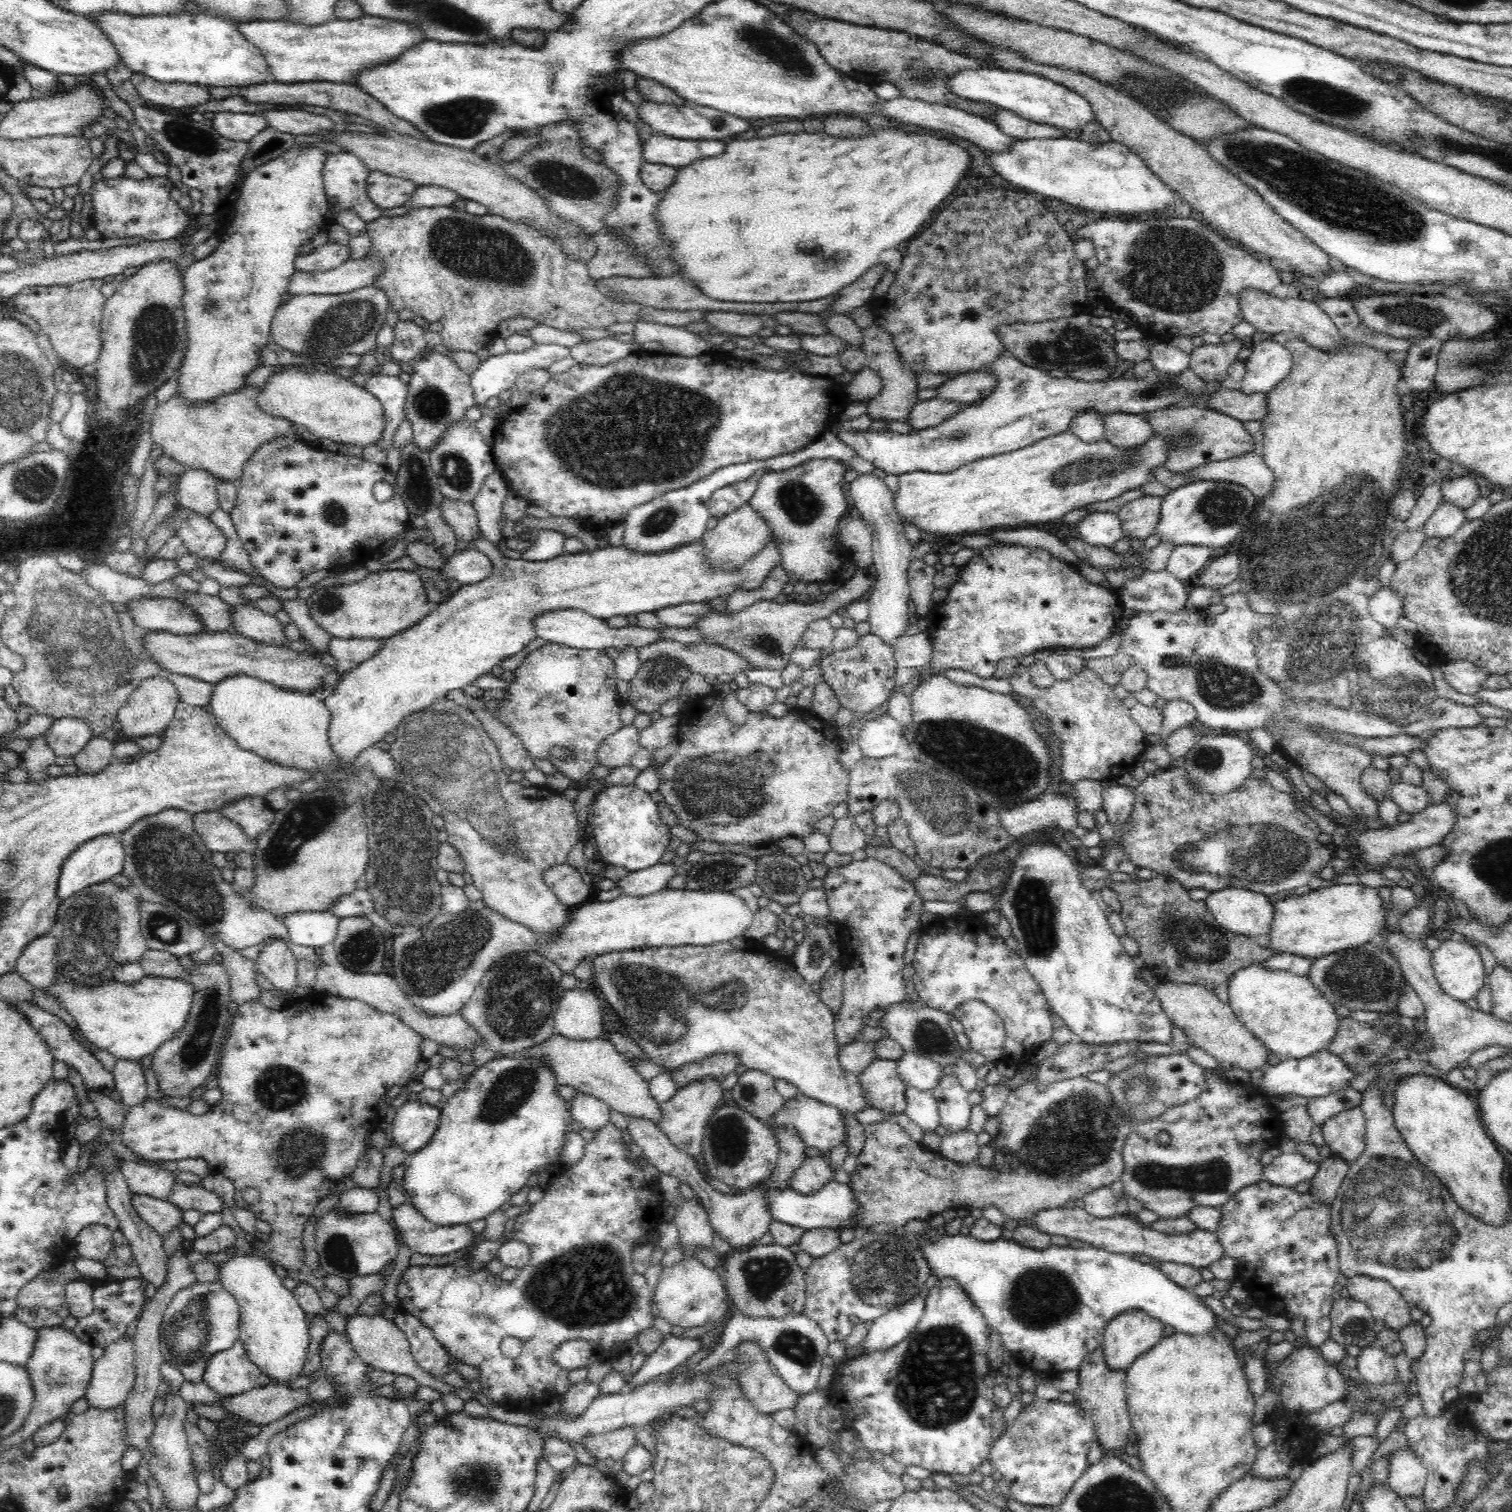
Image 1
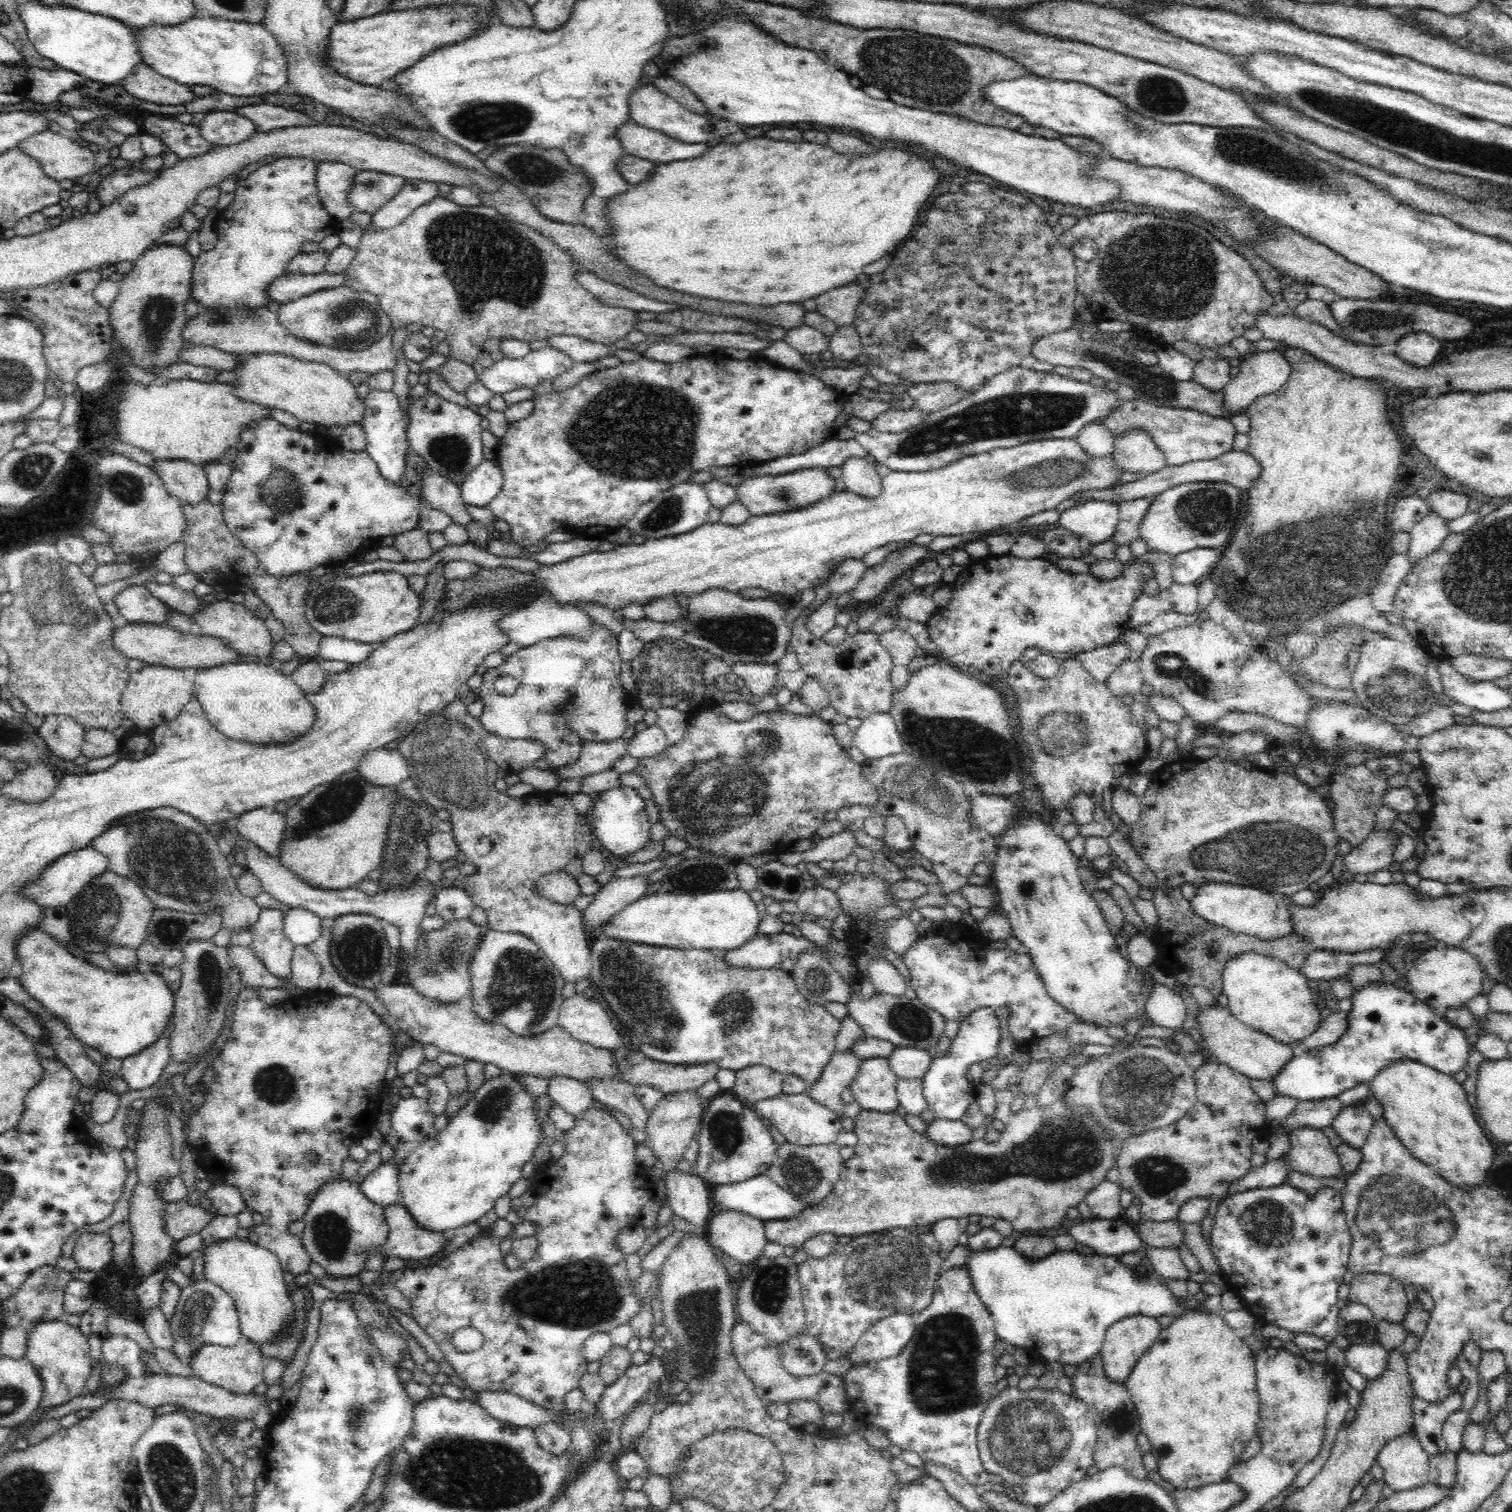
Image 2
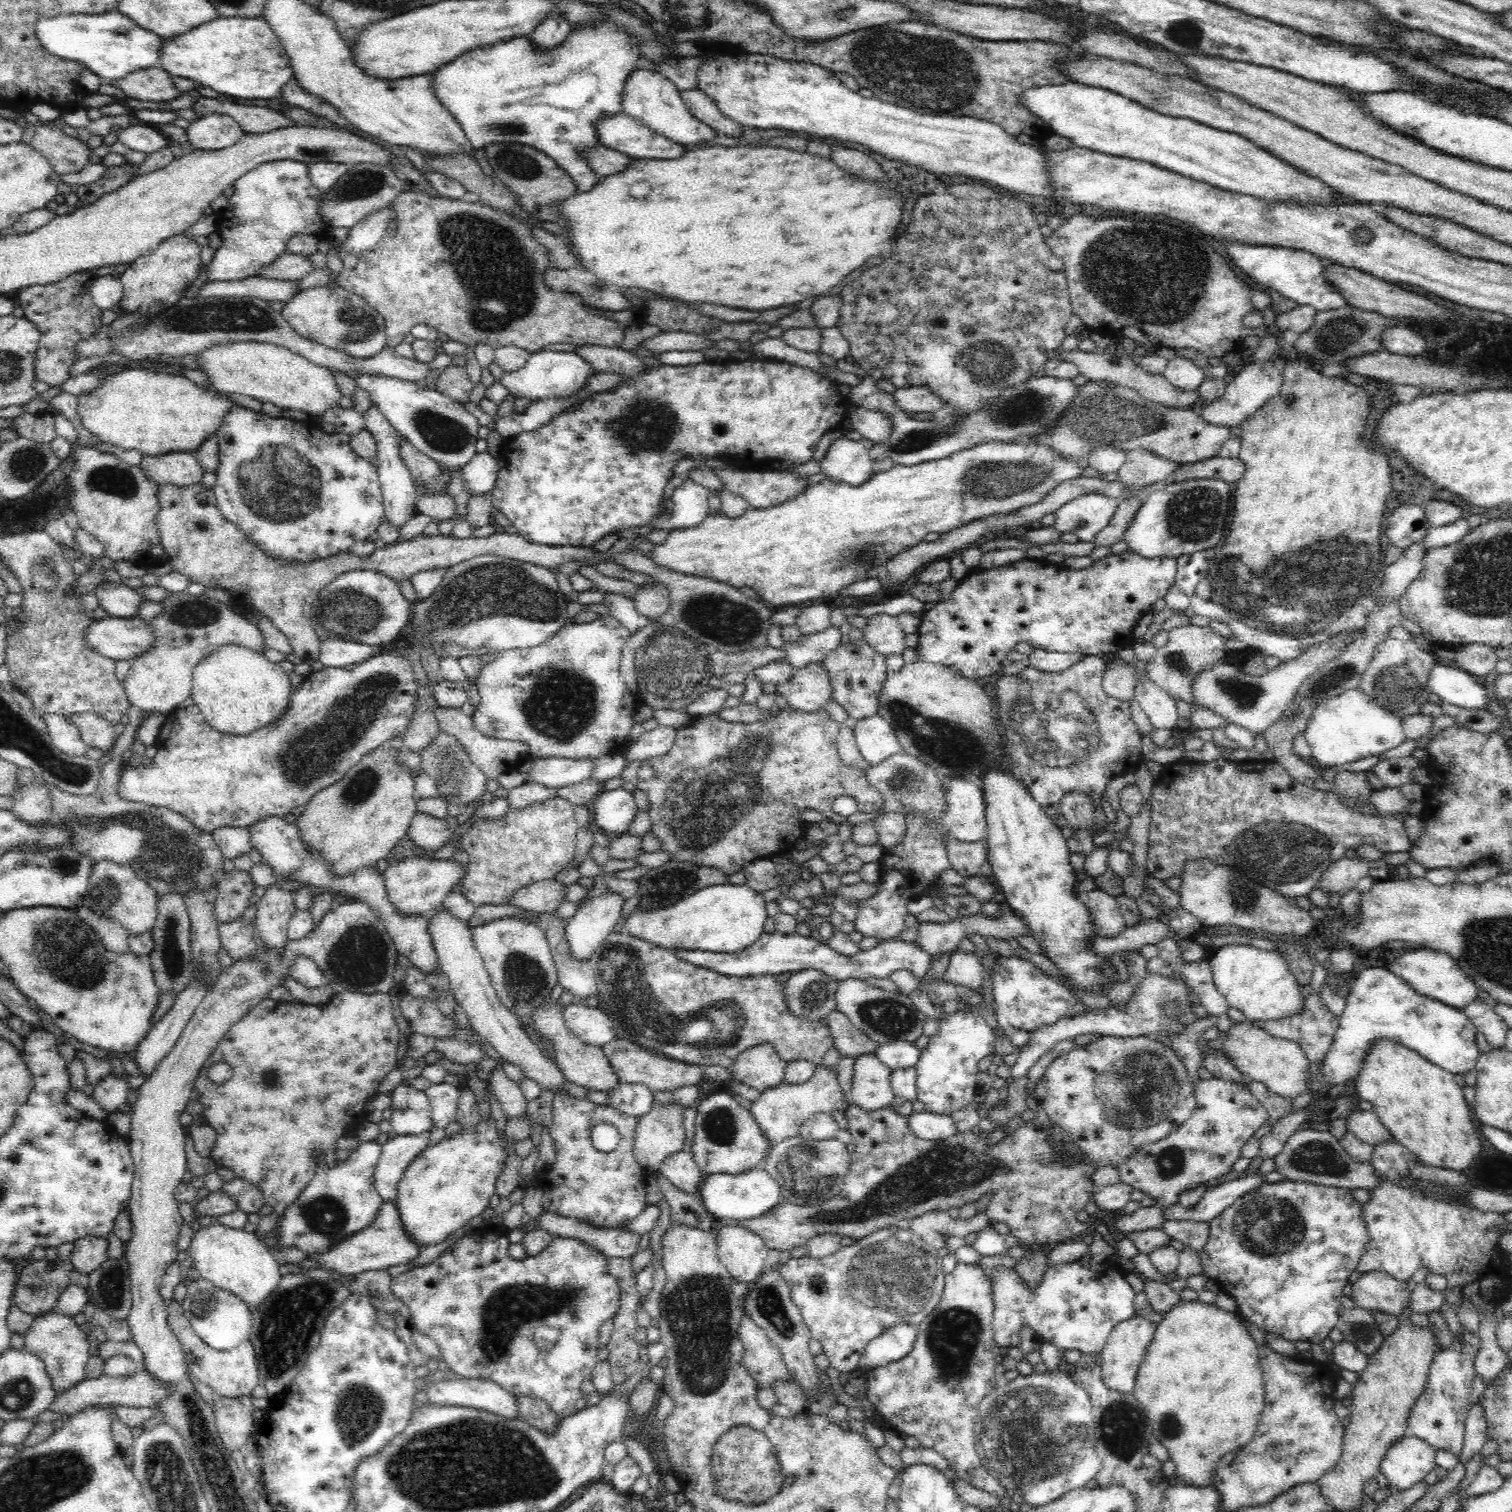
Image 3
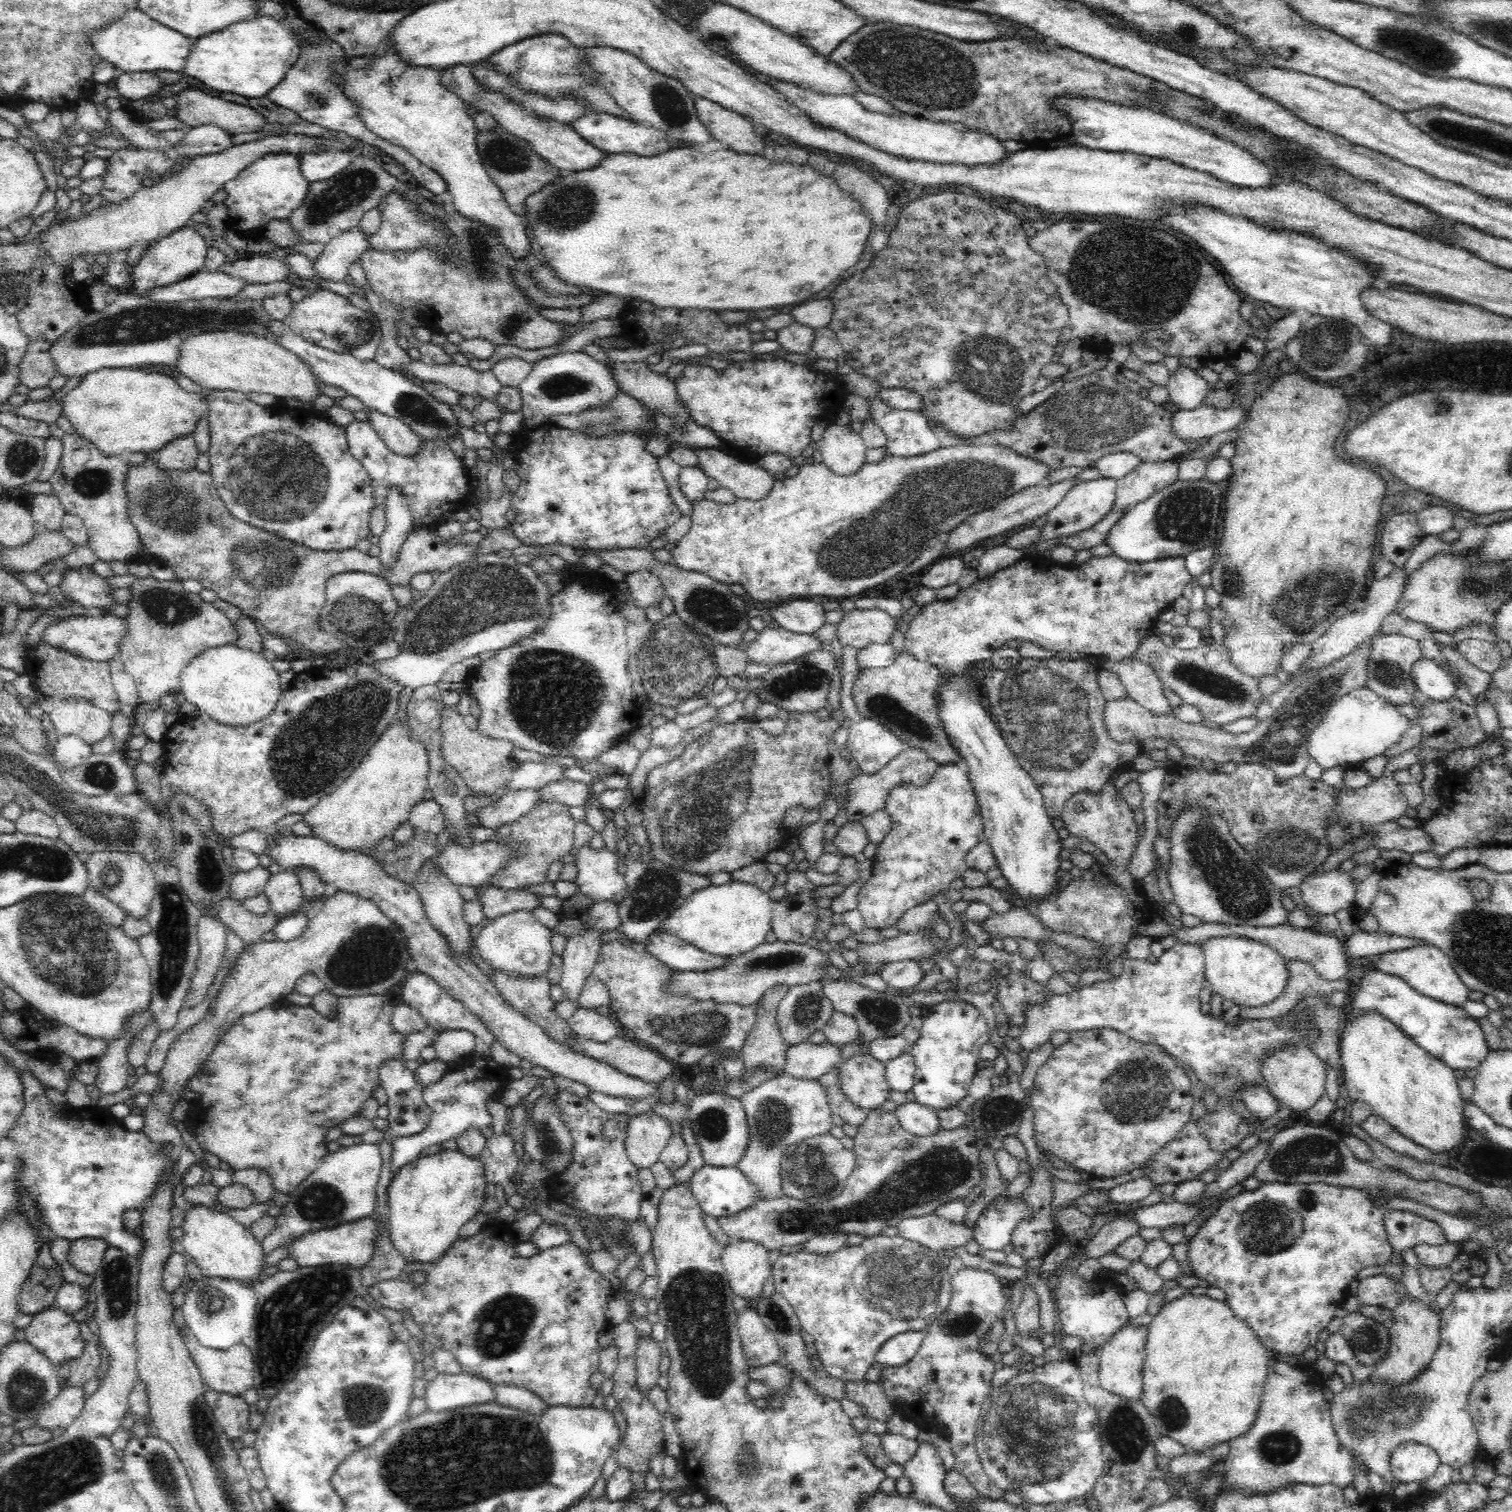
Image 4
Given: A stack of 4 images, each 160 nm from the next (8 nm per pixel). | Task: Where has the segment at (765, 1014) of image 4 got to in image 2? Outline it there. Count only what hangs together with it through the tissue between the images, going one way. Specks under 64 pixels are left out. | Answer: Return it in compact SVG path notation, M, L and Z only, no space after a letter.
M746 1066L742 1070L736 1070L735 1077L734 1086L729 1091L748 1106L766 1098L774 1098L783 1092L785 1075L768 1066Z

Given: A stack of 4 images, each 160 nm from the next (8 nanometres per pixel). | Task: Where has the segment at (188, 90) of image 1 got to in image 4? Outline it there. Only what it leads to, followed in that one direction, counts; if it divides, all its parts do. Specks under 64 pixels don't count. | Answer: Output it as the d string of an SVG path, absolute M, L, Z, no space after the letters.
M126 72L113 81L113 94L131 101L145 99L150 94L160 90L162 82L154 73Z

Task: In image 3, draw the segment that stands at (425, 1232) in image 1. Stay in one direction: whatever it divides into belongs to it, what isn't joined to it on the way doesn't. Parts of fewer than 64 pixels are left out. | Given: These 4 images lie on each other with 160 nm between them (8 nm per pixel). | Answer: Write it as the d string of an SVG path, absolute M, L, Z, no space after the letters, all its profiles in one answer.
M390 1200L382 1202L376 1218L366 1228L350 1234L348 1238L342 1238L340 1242L334 1242L334 1246L318 1250L316 1254L306 1254L306 1257L312 1262L314 1261L316 1266L332 1269L342 1275L353 1277L358 1277L360 1273L396 1266L396 1264L406 1264L416 1256L418 1256L418 1245L406 1236L396 1203Z

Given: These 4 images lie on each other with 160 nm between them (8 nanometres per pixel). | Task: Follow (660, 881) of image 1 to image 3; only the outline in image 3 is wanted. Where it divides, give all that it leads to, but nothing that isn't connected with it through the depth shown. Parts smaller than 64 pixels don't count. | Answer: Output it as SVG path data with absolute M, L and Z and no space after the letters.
M620 894L598 895L567 920L564 935L570 955L575 960L588 962L596 955L606 936L614 932L622 906Z

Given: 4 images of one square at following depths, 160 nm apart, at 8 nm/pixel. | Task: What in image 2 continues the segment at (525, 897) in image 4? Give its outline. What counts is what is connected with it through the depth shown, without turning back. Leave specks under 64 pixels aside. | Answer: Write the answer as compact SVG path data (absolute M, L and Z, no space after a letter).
M554 872L536 880L535 894L549 902L571 905L577 896L581 896L576 879L565 872Z

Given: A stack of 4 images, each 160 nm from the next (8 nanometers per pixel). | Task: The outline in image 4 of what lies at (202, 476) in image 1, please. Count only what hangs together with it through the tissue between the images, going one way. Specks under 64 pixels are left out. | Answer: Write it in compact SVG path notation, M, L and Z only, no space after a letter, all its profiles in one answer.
M182 434L158 450L155 462L161 468L190 470L190 468L195 467L194 462L196 462L198 453L195 438L191 434Z

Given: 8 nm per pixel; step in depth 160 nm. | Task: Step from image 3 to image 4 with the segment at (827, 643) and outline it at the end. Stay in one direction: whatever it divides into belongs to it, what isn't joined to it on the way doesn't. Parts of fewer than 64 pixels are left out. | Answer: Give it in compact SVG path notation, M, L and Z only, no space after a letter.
M780 626L764 627L757 638L744 650L748 662L766 664L770 668L786 664L812 650L820 650L821 644L813 635L795 634Z

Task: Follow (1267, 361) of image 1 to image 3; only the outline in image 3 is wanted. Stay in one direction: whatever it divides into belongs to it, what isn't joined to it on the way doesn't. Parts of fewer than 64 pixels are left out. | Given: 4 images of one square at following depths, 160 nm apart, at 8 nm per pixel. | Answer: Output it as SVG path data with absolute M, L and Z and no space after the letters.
M1274 362L1249 364L1242 372L1238 372L1238 376L1234 378L1231 384L1227 385L1224 395L1216 402L1212 402L1210 406L1197 410L1199 416L1203 422L1211 426L1226 426L1229 429L1239 426L1250 416L1256 414L1262 406L1265 406L1270 398L1278 394L1283 384L1281 372L1281 368L1275 367Z

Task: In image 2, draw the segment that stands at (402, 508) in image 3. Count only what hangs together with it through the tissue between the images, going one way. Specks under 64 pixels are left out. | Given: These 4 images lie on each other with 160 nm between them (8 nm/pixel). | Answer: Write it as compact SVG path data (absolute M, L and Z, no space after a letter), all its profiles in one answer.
M372 390L363 400L364 413L361 421L361 426L365 432L366 446L365 451L370 455L370 458L380 475L391 484L401 485L402 478L406 474L406 455L408 453L409 442L405 433L405 420L401 414L401 408L398 404L398 397L391 392L380 392Z

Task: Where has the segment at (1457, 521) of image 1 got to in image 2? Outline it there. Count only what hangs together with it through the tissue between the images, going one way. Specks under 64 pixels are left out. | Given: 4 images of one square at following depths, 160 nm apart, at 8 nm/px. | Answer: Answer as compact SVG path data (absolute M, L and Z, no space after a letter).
M1428 513L1409 532L1408 563L1410 568L1417 565L1425 556L1432 554L1448 536L1447 522L1438 513Z

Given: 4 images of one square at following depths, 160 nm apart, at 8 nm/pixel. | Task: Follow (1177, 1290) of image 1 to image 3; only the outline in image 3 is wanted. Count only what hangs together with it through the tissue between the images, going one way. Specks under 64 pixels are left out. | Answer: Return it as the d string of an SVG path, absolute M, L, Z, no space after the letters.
M1080 1262L1048 1267L1042 1282L1031 1291L1016 1270L988 1271L995 1304L994 1341L999 1348L1010 1347L1012 1334L1018 1333L1021 1325L1030 1325L1040 1339L1054 1343L1058 1349L1100 1354L1119 1322L1135 1317L1134 1291L1124 1279L1123 1269L1113 1262L1098 1269L1083 1266Z

